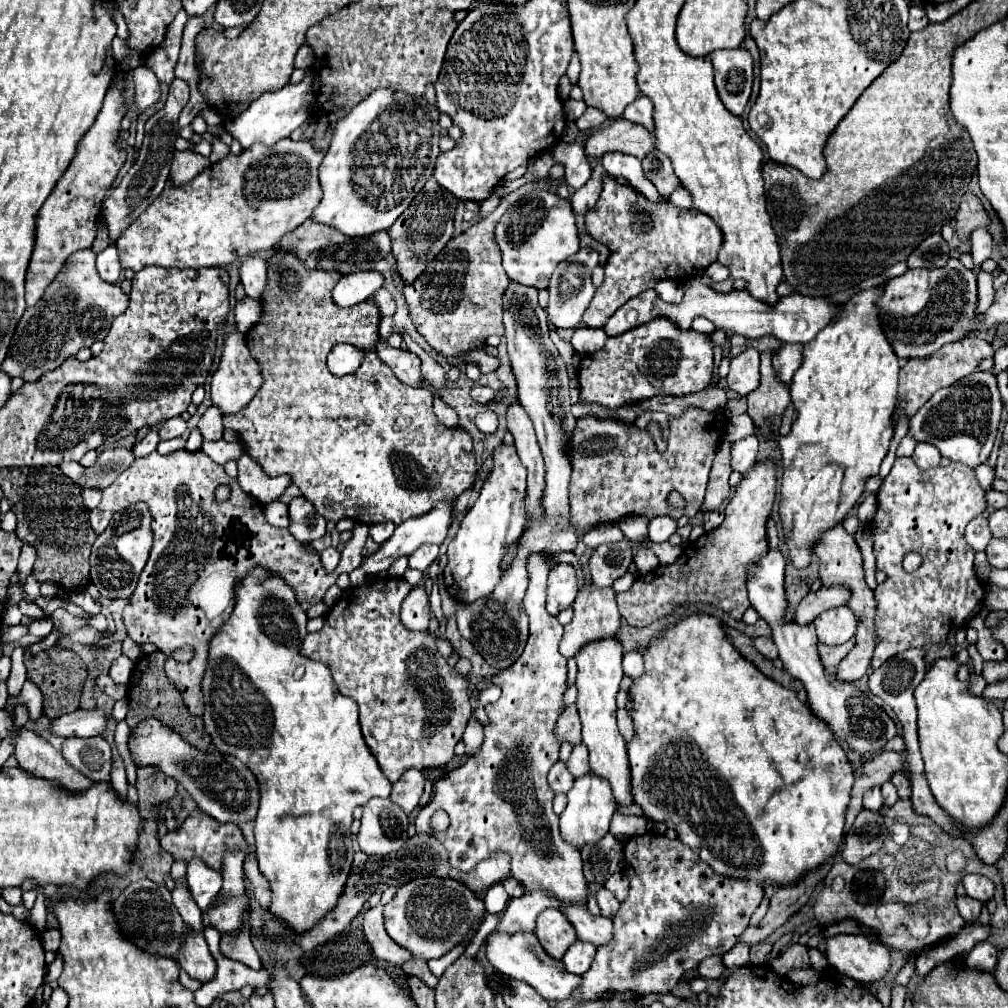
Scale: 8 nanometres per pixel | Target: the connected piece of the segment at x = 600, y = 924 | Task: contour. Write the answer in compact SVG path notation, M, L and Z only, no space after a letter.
M560 906L560 910L574 926L580 940L600 946L612 938L612 922L604 916L592 916L588 906Z

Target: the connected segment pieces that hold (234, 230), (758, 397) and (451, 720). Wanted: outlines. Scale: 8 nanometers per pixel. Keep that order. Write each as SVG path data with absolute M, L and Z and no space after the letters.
M284 138L276 142L276 146L250 146L242 150L240 156L228 154L216 164L210 164L204 172L200 172L192 182L174 186L168 178L160 198L136 218L120 234L116 240L116 248L120 252L122 268L132 268L134 272L146 266L162 266L162 268L208 268L208 266L224 266L234 262L236 258L254 256L262 250L274 248L280 238L304 220L312 218L314 208L320 204L322 190L318 182L318 166L324 158L324 152L316 150L310 140L294 142Z
M764 350L760 354L760 362L762 362L762 380L760 386L746 396L748 402L748 416L766 430L766 434L772 438L772 432L768 428L766 418L774 416L774 414L784 414L786 406L790 404L790 392L788 386L784 386L780 382L780 378L776 376L776 372L772 370L772 354L774 350Z
M388 576L344 590L338 602L330 608L324 628L308 634L298 648L302 656L326 664L340 694L358 704L364 740L386 778L392 782L396 782L410 768L426 770L448 764L454 756L454 746L462 740L464 728L472 718L468 676L458 674L452 666L448 666L446 658L436 652L436 636L432 632L412 634L412 630L400 622L400 604L410 588L412 586L404 578Z

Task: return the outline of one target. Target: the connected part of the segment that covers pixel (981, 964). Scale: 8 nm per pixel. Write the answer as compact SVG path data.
M980 942L972 948L966 962L968 962L970 968L984 970L984 972L994 972L996 970L996 958L998 958L998 950L990 942Z

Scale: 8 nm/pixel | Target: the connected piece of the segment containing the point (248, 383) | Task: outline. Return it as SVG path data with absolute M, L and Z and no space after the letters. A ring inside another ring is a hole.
M230 332L224 336L224 346L222 346L222 356L218 370L212 376L210 392L212 392L212 404L222 410L222 414L234 414L248 406L252 396L262 386L262 374L260 374L260 364L252 358L248 346L246 346L246 336L242 332Z

